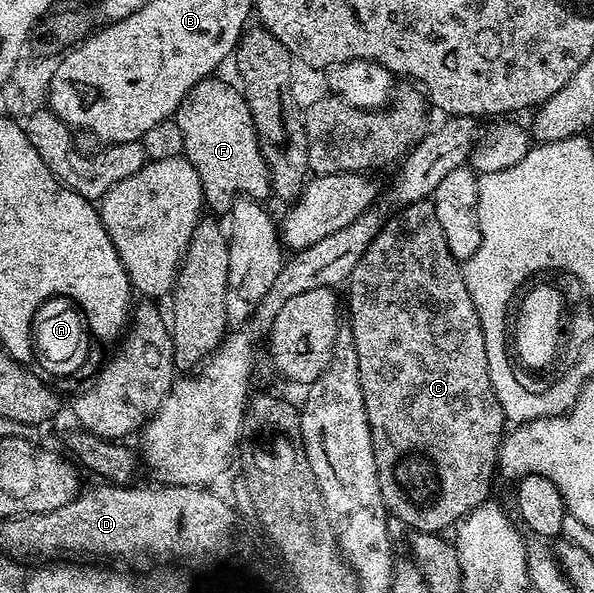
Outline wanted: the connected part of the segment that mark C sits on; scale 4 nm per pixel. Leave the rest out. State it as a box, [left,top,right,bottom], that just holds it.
[346,201,506,533]

